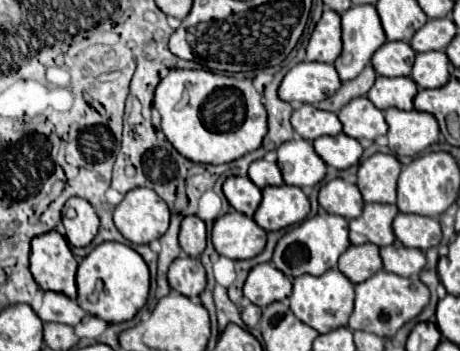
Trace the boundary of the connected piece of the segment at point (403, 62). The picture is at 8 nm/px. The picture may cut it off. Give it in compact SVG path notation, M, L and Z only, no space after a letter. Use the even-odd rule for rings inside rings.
M387 41L371 57L375 71L381 77L409 77L413 61L415 51L403 41Z

